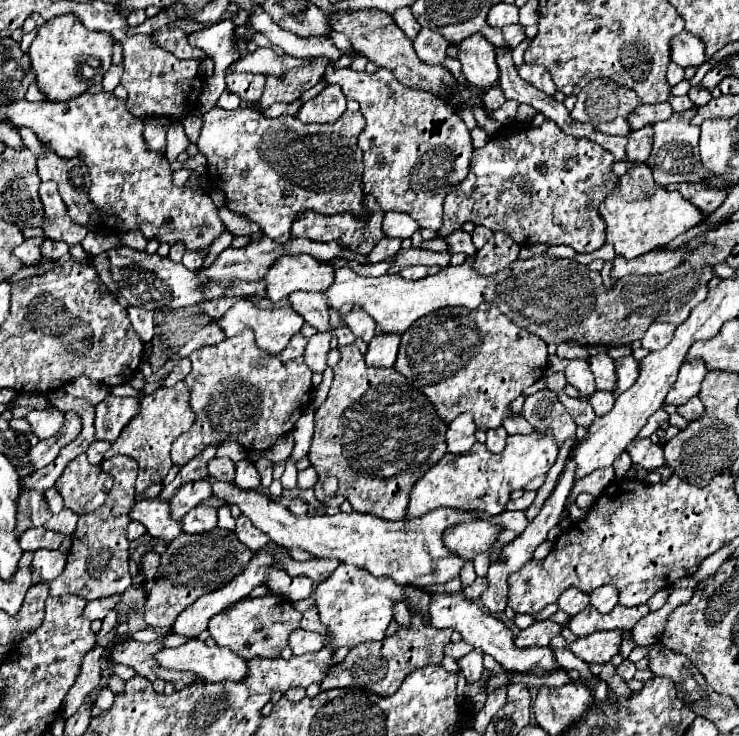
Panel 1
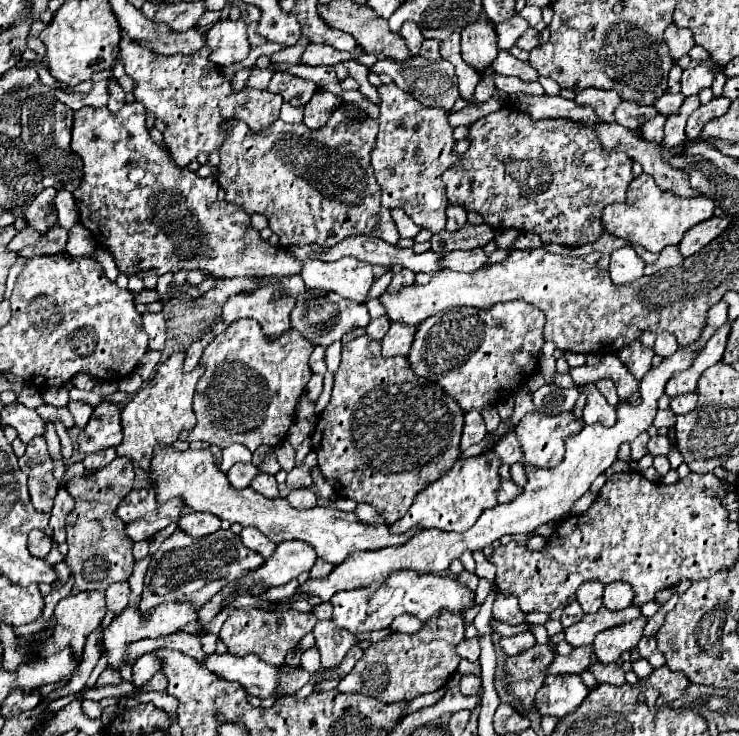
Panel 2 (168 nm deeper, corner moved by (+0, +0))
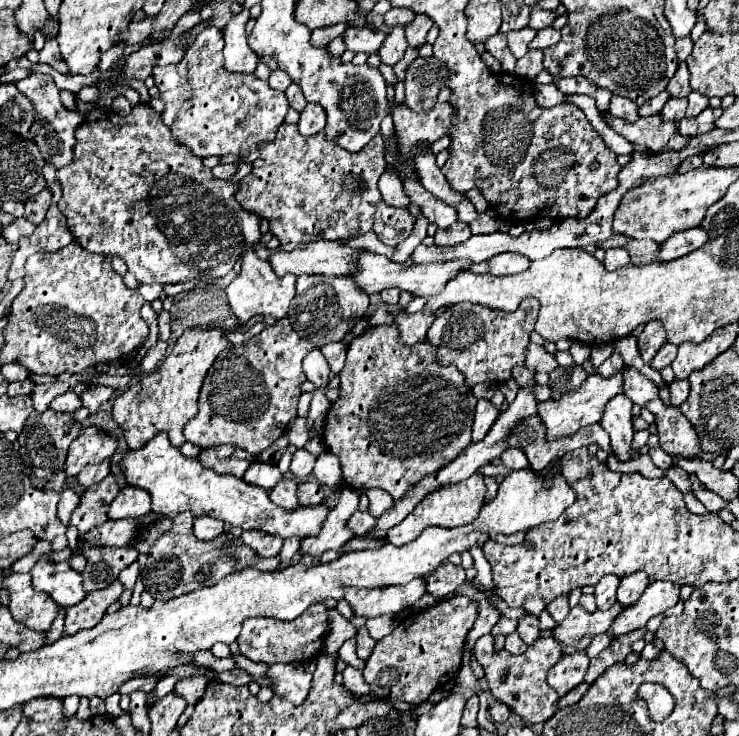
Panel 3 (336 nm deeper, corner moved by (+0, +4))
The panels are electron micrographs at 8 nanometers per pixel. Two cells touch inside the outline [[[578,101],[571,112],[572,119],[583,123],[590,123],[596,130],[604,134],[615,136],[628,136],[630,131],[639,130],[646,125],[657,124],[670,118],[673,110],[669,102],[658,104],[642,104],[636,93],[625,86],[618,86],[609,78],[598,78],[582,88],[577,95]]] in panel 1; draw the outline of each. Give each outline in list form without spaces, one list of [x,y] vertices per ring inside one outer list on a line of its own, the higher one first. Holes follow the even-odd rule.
[[[598,78],[584,86],[577,97],[578,101],[571,112],[573,120],[590,123],[591,126],[596,127],[596,130],[608,135],[628,136],[630,134],[628,114],[631,114],[631,111],[641,103],[636,93],[626,89],[625,86],[618,86],[609,78]]]
[[[669,102],[658,104],[642,104],[640,103],[635,110],[628,114],[628,124],[630,131],[639,130],[646,125],[657,124],[660,121],[670,118],[673,110]]]

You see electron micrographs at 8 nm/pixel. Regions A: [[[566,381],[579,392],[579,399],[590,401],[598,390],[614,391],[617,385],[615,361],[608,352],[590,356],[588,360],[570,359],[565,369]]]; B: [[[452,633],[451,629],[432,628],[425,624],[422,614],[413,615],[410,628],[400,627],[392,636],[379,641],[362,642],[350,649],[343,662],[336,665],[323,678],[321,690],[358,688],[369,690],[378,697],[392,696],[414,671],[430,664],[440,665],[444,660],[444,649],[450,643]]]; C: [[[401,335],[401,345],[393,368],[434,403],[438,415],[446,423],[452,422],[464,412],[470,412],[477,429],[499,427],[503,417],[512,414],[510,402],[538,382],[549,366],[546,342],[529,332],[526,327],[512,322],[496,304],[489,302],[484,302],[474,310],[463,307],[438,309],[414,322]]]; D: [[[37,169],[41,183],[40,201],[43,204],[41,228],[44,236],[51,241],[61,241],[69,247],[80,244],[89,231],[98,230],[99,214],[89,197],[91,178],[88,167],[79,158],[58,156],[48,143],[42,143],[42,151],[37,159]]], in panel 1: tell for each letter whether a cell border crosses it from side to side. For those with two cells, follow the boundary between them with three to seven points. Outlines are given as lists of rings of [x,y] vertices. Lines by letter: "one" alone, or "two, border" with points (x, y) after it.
A: two, border (587, 360), (593, 375), (597, 390)
B: one
C: one
D: two, border (41, 181), (51, 180), (57, 186), (69, 217), (75, 223), (85, 225), (89, 230)

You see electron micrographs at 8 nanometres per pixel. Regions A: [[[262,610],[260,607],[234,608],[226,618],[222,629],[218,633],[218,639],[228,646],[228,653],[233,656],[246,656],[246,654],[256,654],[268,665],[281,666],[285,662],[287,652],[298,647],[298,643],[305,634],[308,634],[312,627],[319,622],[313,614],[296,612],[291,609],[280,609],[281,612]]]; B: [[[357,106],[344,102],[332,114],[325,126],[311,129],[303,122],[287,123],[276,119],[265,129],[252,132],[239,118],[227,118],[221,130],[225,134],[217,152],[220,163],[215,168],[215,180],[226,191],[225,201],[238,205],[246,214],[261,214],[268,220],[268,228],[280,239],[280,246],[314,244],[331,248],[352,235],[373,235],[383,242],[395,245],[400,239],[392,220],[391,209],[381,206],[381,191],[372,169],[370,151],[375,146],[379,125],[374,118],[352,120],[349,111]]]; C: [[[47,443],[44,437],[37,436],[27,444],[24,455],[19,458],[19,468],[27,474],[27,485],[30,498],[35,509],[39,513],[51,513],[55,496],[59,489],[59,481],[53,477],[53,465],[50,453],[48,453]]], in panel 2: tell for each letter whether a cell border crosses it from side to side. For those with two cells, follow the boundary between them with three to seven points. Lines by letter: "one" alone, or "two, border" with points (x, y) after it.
A: one
B: one
C: one

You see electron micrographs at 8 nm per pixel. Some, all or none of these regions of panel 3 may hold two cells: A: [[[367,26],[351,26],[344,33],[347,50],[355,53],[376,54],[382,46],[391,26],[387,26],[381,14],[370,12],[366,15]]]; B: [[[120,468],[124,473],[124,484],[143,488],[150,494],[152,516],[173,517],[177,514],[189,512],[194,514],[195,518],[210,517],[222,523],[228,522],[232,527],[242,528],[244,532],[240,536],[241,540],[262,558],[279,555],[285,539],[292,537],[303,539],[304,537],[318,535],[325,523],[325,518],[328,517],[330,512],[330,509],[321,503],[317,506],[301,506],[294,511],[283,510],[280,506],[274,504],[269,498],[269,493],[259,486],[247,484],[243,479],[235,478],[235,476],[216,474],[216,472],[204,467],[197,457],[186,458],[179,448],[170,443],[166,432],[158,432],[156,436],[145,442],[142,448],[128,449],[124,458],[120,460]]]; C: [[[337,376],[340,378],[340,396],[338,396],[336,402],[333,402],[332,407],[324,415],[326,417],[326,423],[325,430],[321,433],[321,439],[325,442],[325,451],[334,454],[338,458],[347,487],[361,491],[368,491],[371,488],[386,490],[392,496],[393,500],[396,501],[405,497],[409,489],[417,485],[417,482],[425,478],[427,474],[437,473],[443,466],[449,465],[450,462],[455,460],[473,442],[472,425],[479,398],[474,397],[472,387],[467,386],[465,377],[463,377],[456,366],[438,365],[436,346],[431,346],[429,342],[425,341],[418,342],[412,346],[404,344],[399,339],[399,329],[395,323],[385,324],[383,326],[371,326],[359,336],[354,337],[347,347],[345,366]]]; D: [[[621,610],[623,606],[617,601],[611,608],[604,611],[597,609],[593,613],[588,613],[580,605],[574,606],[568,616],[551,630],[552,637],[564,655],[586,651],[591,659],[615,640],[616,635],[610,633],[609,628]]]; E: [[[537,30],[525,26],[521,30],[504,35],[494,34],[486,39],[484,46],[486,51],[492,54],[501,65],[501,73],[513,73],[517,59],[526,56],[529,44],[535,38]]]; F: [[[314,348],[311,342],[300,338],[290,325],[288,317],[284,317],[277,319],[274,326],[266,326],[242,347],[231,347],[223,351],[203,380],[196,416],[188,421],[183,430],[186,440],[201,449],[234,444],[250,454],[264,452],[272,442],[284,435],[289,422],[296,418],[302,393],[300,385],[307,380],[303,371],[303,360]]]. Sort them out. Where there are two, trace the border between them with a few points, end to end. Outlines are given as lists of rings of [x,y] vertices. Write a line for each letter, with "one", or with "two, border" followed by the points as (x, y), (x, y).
A: one
B: two, border (244, 531), (259, 529), (284, 539)
C: one
D: two, border (608, 631), (606, 630), (595, 636), (585, 648), (586, 650)
E: two, border (507, 35), (507, 45), (516, 59)
F: one

